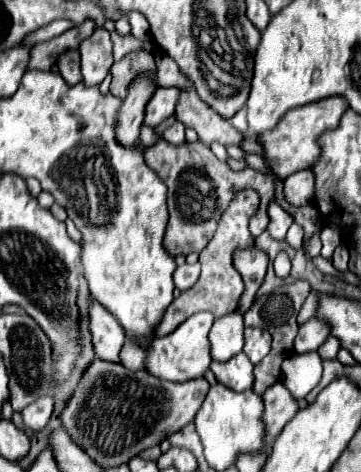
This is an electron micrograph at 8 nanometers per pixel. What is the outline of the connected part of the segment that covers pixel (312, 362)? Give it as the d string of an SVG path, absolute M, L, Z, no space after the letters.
M315 351L305 355L293 353L281 365L281 373L283 373L281 381L295 399L303 399L319 383L321 371L323 371L321 359Z

